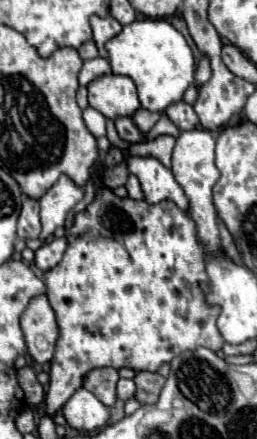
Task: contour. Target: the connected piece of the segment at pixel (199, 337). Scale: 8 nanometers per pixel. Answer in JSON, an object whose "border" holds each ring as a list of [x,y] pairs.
{"border":[[[102,189],[96,193],[94,201],[74,217],[74,225],[68,229],[66,233],[68,239],[68,249],[64,259],[44,275],[44,283],[46,283],[46,291],[48,291],[48,299],[56,311],[56,319],[60,323],[60,339],[56,343],[56,353],[54,353],[54,377],[52,377],[52,365],[50,365],[50,387],[46,391],[46,413],[50,417],[54,417],[56,413],[60,413],[60,409],[64,407],[64,403],[82,387],[84,383],[84,375],[92,369],[100,369],[100,367],[114,367],[114,369],[122,369],[122,367],[130,367],[134,371],[156,371],[162,363],[170,363],[176,355],[180,355],[180,351],[194,351],[196,347],[208,347],[212,351],[222,349],[224,339],[216,327],[216,315],[218,315],[218,307],[210,307],[204,299],[204,291],[200,291],[200,281],[206,279],[204,275],[204,247],[198,241],[196,235],[196,223],[192,223],[192,219],[188,219],[188,215],[184,215],[184,211],[180,211],[174,203],[158,203],[158,205],[150,205],[146,201],[134,201],[130,197],[120,199],[116,197],[110,189]]]}

